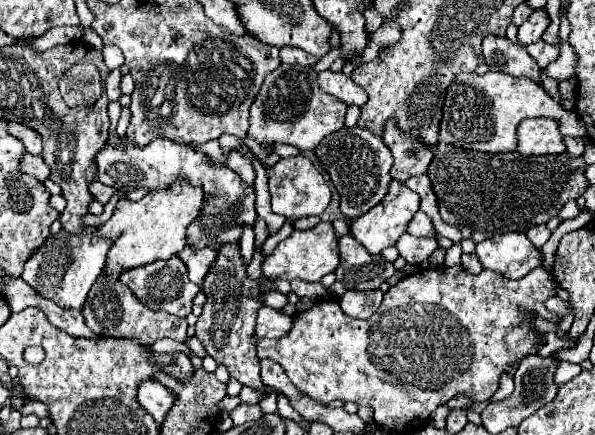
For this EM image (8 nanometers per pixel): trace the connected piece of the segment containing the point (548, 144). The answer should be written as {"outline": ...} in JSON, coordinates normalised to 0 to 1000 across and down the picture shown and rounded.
{"outline":[[[923,269],[882,274],[869,297],[869,347],[879,356],[943,356],[950,352],[946,310]]]}

